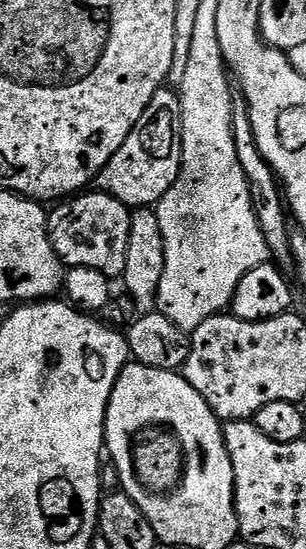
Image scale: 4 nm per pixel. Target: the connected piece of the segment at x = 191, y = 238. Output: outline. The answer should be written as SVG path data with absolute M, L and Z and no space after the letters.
M207 26L203 30L197 30L197 40L205 40L205 38L209 38L209 44L192 46L192 57L195 57L195 74L197 70L197 88L192 82L186 82L179 88L182 116L181 169L178 172L177 180L155 205L155 211L159 218L159 230L163 234L163 242L165 243L165 265L163 266L163 278L159 282L157 308L164 316L171 318L171 322L175 322L175 326L179 326L179 330L190 334L199 326L203 326L203 322L207 322L207 318L224 313L233 303L233 295L239 286L239 282L243 282L243 278L247 274L251 274L251 270L255 270L255 266L264 264L270 259L267 238L263 238L263 230L259 226L259 218L255 214L253 195L247 186L247 174L243 174L243 166L239 162L239 154L235 150L235 134L231 130L231 98L233 90L229 81L228 69L225 67L225 60L222 58L222 51L219 49L218 30L209 30Z

